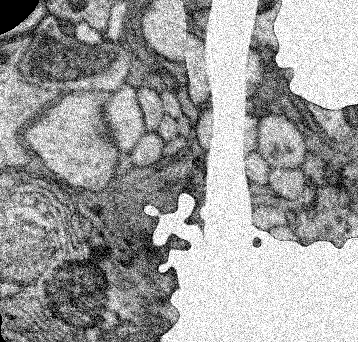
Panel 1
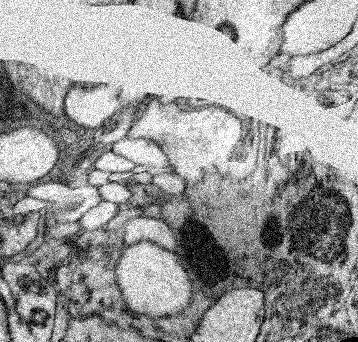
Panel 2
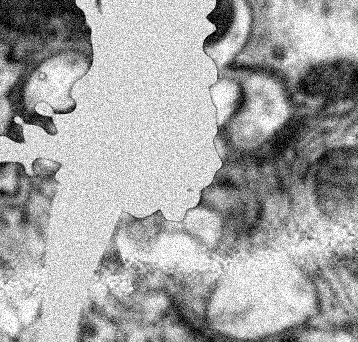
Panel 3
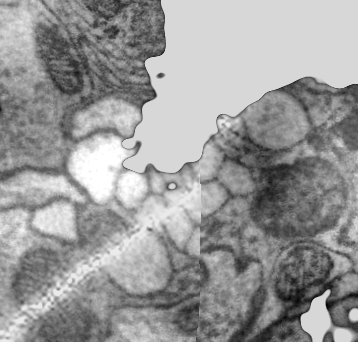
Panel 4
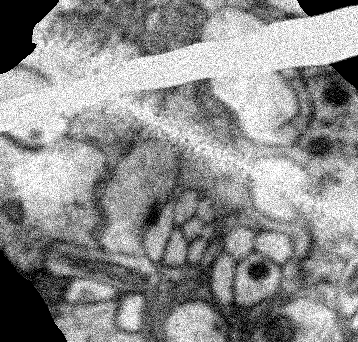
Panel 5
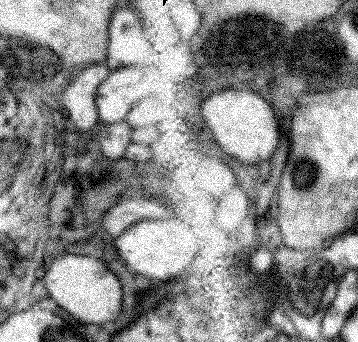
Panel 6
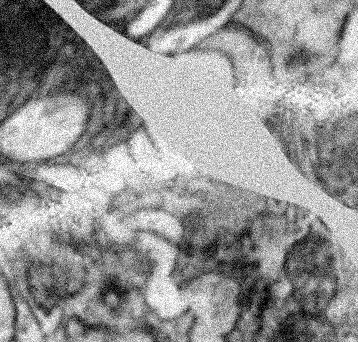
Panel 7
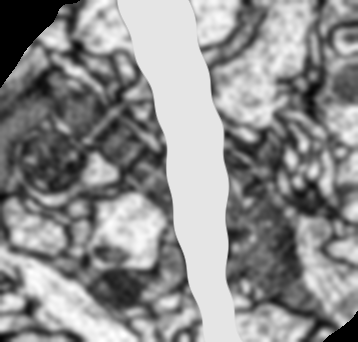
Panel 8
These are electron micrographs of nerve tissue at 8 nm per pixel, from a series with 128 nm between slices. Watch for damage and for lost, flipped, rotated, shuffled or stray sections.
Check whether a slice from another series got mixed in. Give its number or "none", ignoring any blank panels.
8

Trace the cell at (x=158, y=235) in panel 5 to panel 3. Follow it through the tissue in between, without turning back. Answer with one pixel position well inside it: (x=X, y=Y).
(x=216, y=97)

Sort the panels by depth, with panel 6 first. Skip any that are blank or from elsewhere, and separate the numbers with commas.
6, 4, 3, 7, 1, 5, 2

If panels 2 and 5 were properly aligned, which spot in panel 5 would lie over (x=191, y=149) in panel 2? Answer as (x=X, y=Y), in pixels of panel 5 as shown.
(x=152, y=202)

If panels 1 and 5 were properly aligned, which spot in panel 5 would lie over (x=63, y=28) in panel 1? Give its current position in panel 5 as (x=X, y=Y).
(x=60, y=285)

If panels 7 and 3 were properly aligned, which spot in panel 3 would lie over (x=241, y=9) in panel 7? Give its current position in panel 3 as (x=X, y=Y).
(x=244, y=48)

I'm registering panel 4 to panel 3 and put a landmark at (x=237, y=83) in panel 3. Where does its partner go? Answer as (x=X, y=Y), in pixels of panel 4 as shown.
(x=84, y=154)

